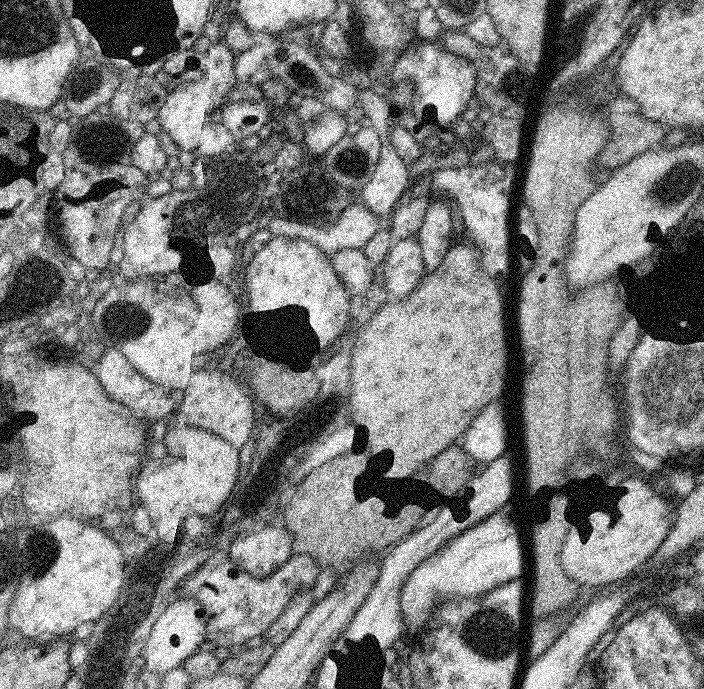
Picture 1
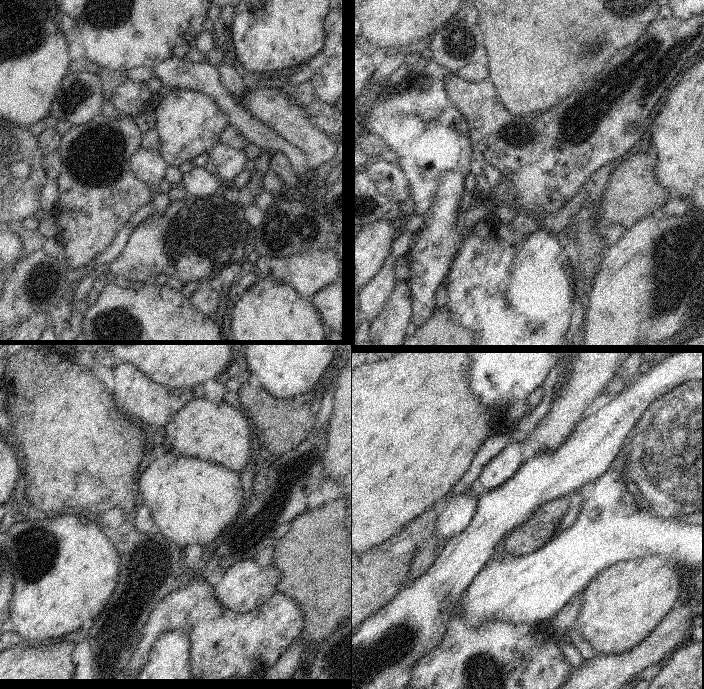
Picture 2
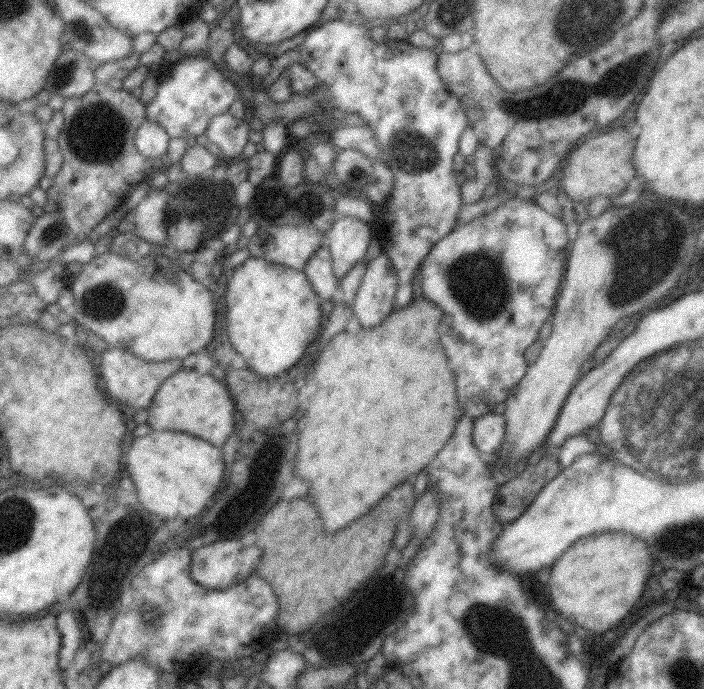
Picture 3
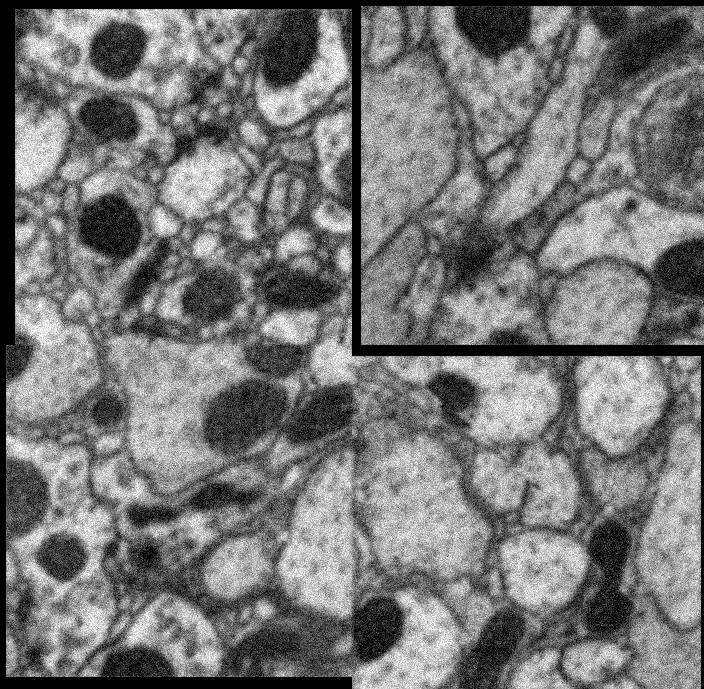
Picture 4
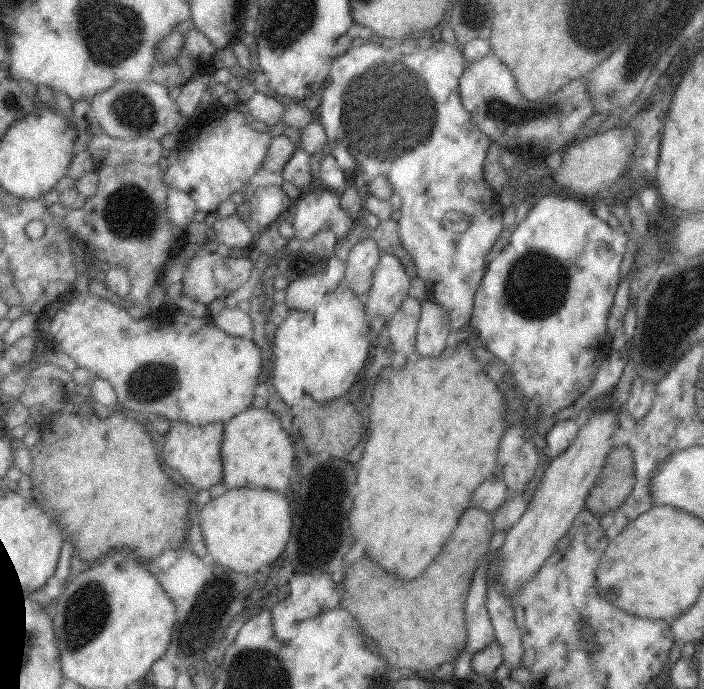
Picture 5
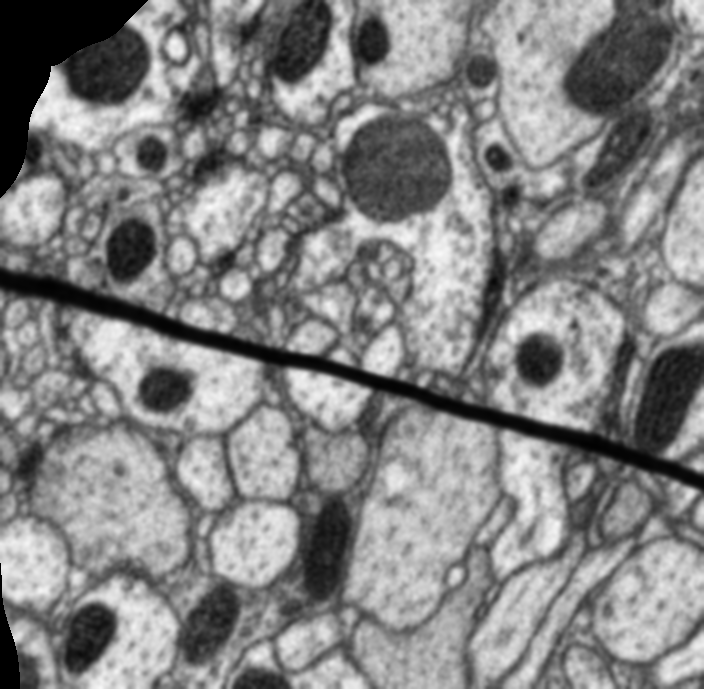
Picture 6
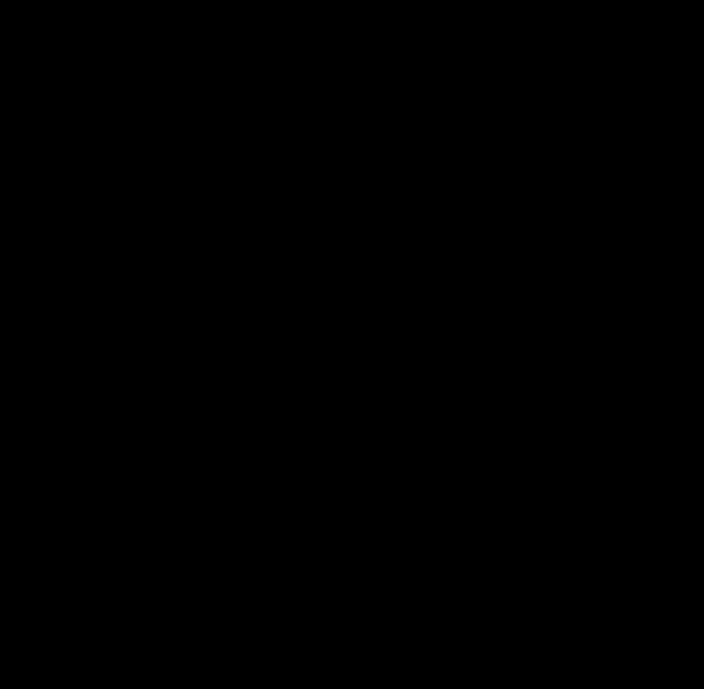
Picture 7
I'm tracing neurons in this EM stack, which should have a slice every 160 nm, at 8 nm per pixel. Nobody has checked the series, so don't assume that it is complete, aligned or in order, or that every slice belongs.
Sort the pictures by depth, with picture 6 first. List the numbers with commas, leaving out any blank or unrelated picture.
6, 5, 4, 3, 2, 1

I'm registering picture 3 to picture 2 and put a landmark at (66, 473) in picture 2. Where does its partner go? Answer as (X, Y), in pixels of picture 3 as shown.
(54, 446)

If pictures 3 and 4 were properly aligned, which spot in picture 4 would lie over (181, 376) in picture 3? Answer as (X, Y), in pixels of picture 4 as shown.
(536, 459)

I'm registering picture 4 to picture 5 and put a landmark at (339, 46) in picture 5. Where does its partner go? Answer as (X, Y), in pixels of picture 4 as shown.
(331, 103)

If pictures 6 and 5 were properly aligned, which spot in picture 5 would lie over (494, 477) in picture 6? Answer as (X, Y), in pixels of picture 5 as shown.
(481, 447)

